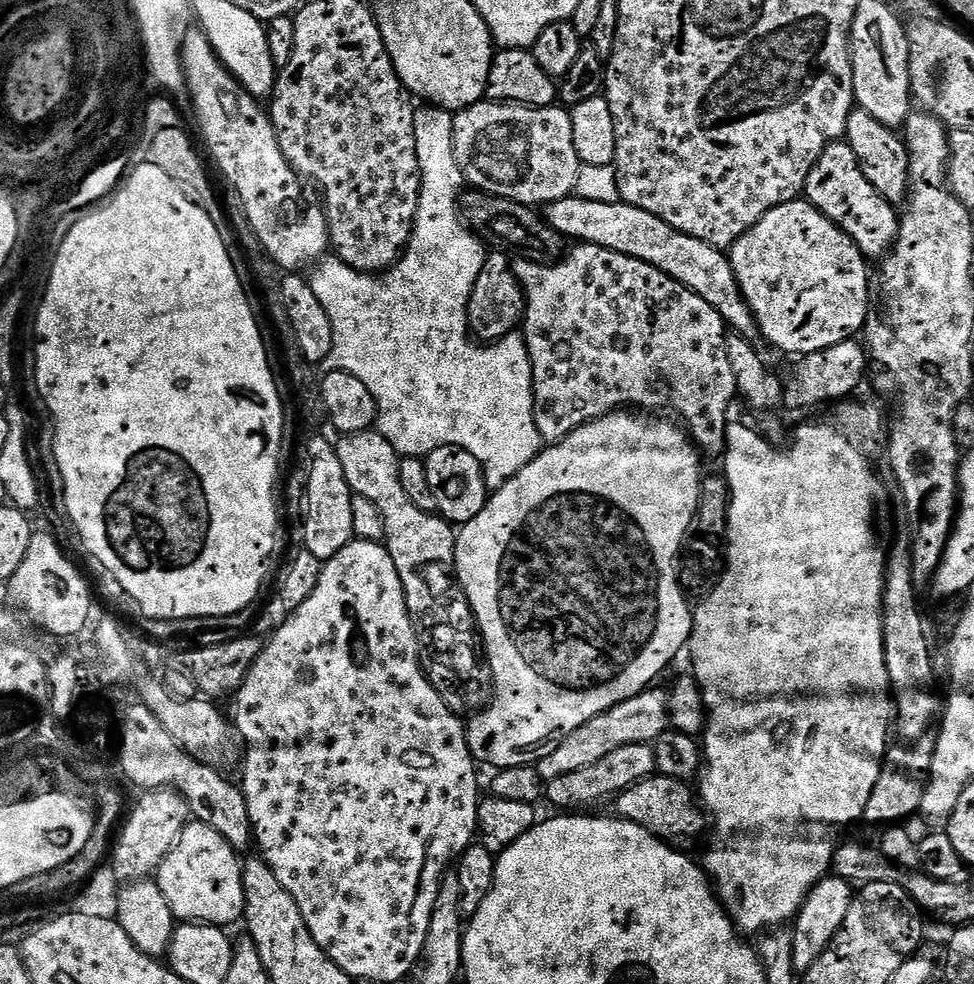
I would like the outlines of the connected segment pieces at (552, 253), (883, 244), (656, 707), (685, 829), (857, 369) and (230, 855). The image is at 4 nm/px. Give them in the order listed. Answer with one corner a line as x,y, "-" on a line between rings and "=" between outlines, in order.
473,188
461,192
459,206
461,219
491,249
530,254
530,259
536,264
550,264
565,255
566,237
550,227
547,219
536,213
539,211
535,207
=
846,142
825,148
810,170
803,195
809,204
840,227
869,261
879,261
892,251
900,233
900,216
894,205
866,182
866,174
862,174
862,166
858,166
858,158
854,158
854,150
=
649,686
644,691
634,694
634,698
626,698
626,702
618,702
613,708
608,708
602,714
590,718
574,734
565,736
564,740
554,750
554,754
546,754
534,765
538,774
547,782
554,778
562,778
562,774
571,774
573,770
583,770
590,762
598,762
598,758
606,758
618,750
618,746
631,744
652,744
669,727
668,692
665,689
=
653,774
642,782
618,793
614,798
615,815
621,820
629,820
642,826
650,834
676,846
684,846
687,840
696,840
704,832
706,812
698,803
695,791
688,789
689,785
683,780
675,780
669,776
=
856,338
843,340
838,342
838,346
812,352
809,356
800,356
797,361
792,368
792,377
784,384
783,403
792,408
812,408
815,404
840,400
850,395
863,382
864,371
870,368
865,345
=
190,822
182,830
172,853
160,863
154,879
166,894
177,921
229,926
244,914
244,873
241,857
209,824

